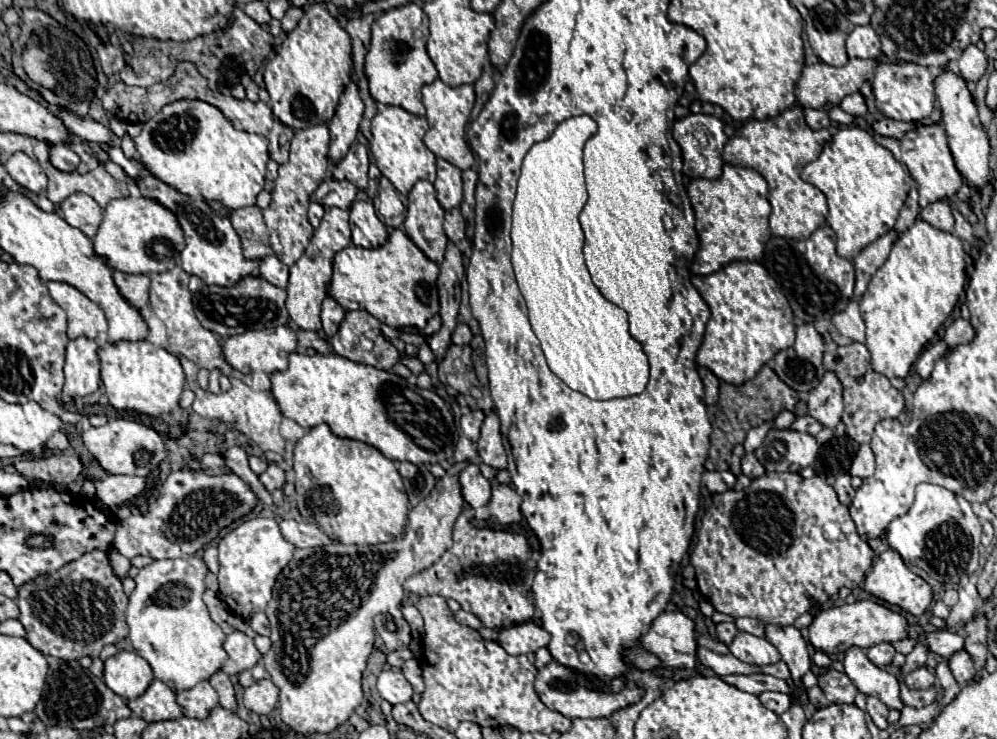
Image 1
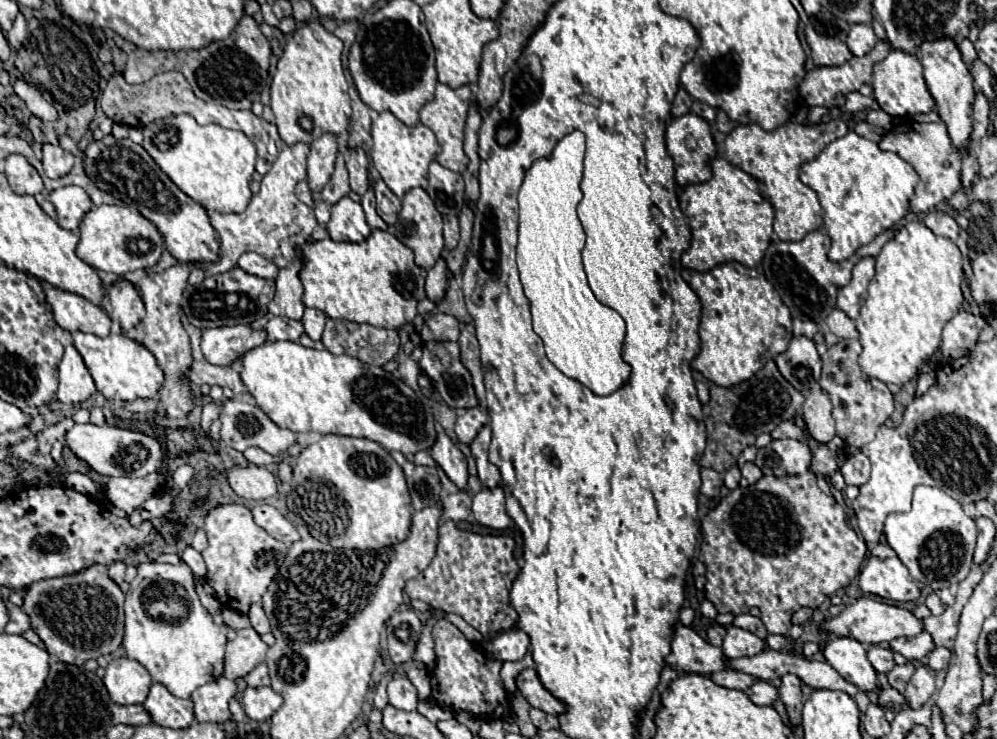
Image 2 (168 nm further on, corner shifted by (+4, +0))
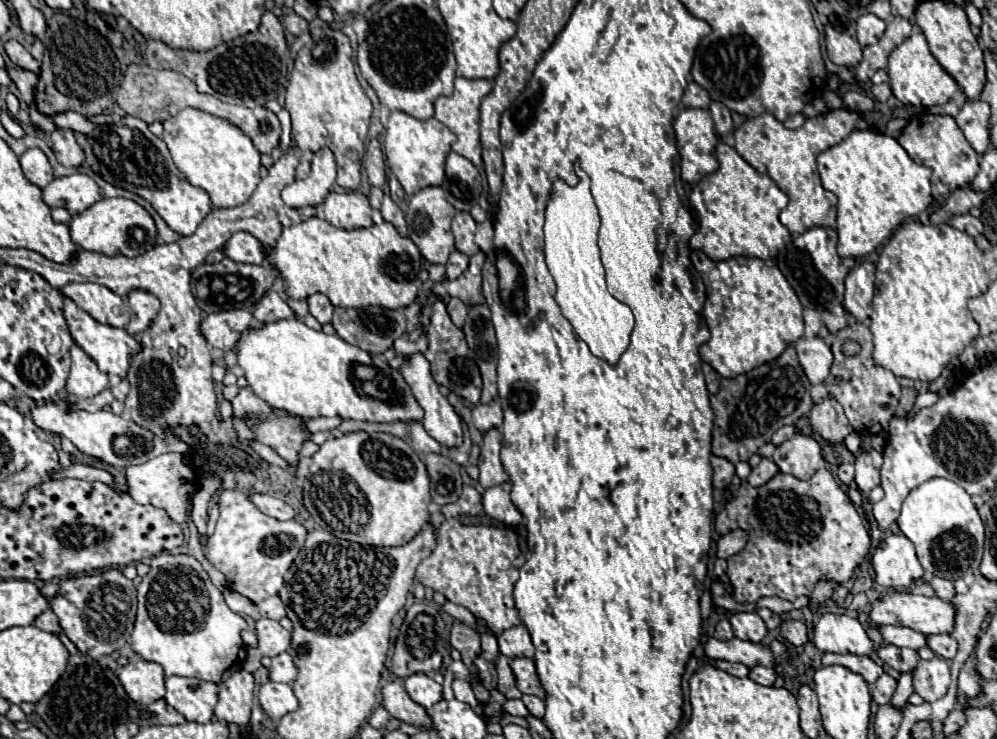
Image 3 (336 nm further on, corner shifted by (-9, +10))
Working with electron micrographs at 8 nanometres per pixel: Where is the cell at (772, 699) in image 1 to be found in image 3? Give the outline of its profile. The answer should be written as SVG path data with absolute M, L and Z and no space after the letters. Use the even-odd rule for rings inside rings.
M756 665L750 669L750 675L748 675L752 681L760 683L760 685L766 685L766 687L772 687L774 681L776 681L776 671L772 667L762 667L762 665Z

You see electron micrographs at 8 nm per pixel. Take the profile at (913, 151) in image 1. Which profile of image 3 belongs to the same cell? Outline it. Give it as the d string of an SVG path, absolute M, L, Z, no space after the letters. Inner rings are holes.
M932 113L916 115L902 129L898 143L908 151L908 155L916 163L932 169L930 183L934 197L948 197L952 191L970 185L978 173L978 155L966 141L964 133L958 129L954 117L932 115Z

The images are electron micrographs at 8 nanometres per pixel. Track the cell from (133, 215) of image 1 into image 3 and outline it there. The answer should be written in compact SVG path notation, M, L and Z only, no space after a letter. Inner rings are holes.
M116 197L116 199L100 199L90 209L76 215L70 223L70 235L72 241L84 251L94 251L102 255L122 253L126 257L136 257L142 255L144 251L150 251L156 245L158 229L152 215L142 205L138 205L132 199Z

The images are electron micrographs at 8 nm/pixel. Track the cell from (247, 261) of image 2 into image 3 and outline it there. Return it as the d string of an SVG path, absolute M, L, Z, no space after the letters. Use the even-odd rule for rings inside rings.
M236 233L224 247L224 255L238 261L238 263L254 263L262 265L268 261L268 251L262 247L262 243L250 235L250 233Z

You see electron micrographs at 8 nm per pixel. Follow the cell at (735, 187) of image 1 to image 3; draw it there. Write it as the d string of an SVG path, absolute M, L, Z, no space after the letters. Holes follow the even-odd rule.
M718 143L716 147L718 157L718 171L712 175L702 177L690 193L690 205L698 213L698 231L690 239L690 247L704 251L712 261L726 261L730 257L746 255L746 257L758 257L758 259L772 259L788 241L790 231L780 223L778 215L788 205L788 195L778 189L778 185L768 177L758 173L750 163L746 163L734 147L728 147L726 143Z

